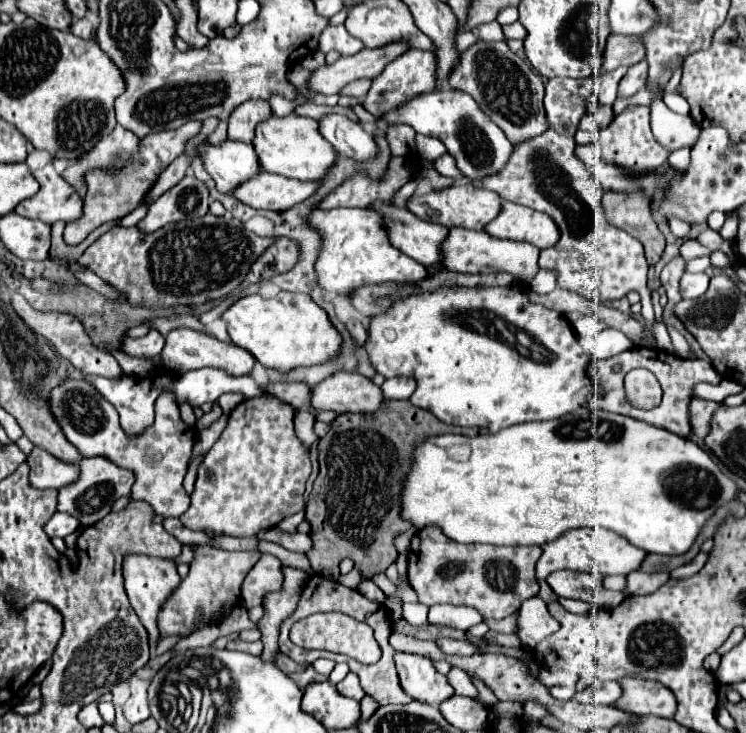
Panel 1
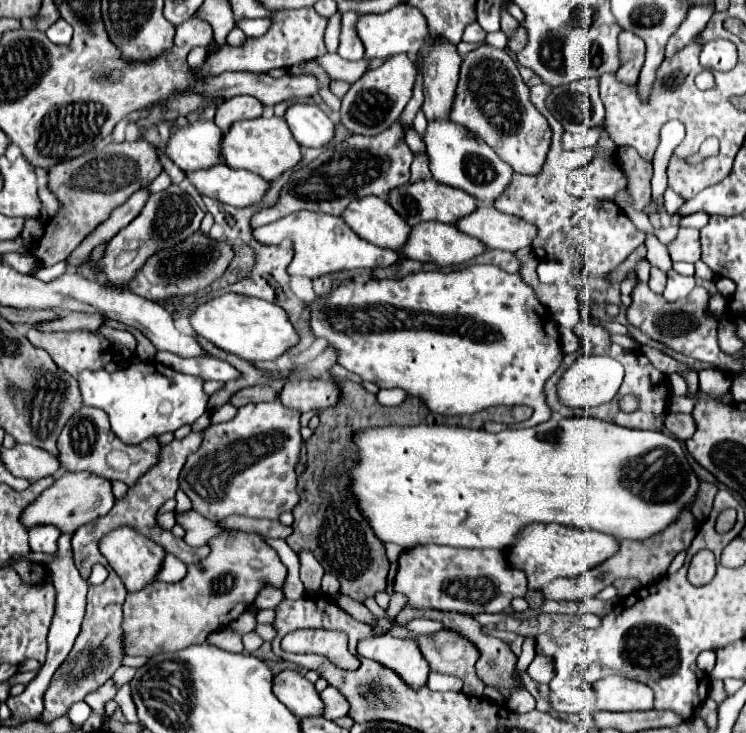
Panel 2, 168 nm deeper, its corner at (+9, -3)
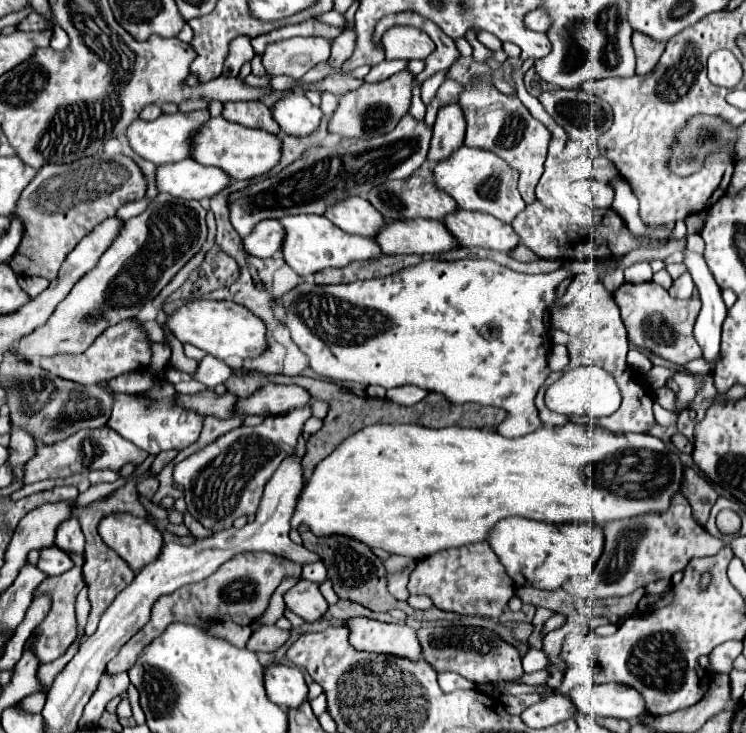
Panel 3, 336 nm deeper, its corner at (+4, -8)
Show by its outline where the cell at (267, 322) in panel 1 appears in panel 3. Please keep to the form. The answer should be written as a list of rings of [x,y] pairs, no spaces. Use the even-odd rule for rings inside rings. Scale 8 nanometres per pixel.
[[[212,299],[186,301],[182,307],[168,315],[164,327],[168,327],[168,331],[180,343],[190,343],[218,359],[226,359],[225,363],[237,373],[241,371],[243,359],[256,357],[258,353],[262,353],[262,349],[266,349],[266,325],[246,307],[234,301],[212,301]]]

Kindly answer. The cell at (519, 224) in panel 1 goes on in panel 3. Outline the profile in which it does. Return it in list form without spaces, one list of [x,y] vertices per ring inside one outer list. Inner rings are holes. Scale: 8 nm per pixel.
[[[458,209],[442,219],[446,229],[462,247],[484,247],[508,253],[518,245],[518,235],[512,225],[502,223],[486,213]]]

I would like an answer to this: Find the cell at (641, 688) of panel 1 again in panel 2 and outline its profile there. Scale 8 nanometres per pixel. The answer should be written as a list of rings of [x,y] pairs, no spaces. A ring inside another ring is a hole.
[[[607,676],[593,684],[597,700],[595,710],[633,712],[653,708],[653,690],[637,680],[625,676]]]

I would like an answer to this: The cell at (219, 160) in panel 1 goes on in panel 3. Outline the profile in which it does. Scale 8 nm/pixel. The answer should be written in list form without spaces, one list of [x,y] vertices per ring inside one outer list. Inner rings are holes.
[[[198,109],[198,111],[188,111],[188,113],[162,113],[158,119],[154,121],[142,121],[142,119],[134,119],[130,123],[130,127],[126,129],[126,139],[132,147],[134,153],[138,153],[142,159],[152,161],[154,165],[162,165],[166,161],[178,161],[182,157],[190,157],[186,153],[186,137],[190,137],[190,133],[206,123],[210,119],[208,109]]]

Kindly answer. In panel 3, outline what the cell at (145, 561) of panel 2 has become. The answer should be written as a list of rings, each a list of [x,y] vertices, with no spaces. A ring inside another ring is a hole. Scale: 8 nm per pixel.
[[[130,513],[106,515],[98,531],[106,545],[114,549],[134,571],[148,565],[162,549],[162,533],[142,517]]]

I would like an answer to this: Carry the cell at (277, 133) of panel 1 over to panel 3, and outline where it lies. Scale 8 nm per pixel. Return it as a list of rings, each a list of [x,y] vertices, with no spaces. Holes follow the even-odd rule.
[[[210,117],[208,123],[200,125],[188,139],[190,157],[200,165],[210,165],[222,169],[230,179],[254,179],[266,175],[280,161],[280,137],[274,137],[266,131],[248,129],[236,123],[230,123],[222,117]]]

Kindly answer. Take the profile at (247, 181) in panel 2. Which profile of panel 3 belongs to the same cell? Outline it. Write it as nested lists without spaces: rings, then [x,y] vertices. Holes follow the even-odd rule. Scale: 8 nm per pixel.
[[[182,159],[156,167],[156,187],[182,199],[210,199],[226,189],[230,177],[222,169],[198,165],[194,159]]]

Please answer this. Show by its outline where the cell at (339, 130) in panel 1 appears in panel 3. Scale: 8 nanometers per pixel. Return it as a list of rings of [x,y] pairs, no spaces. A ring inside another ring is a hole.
[[[290,93],[272,107],[272,117],[286,135],[304,137],[310,135],[320,119],[320,107],[314,107],[302,93]]]

